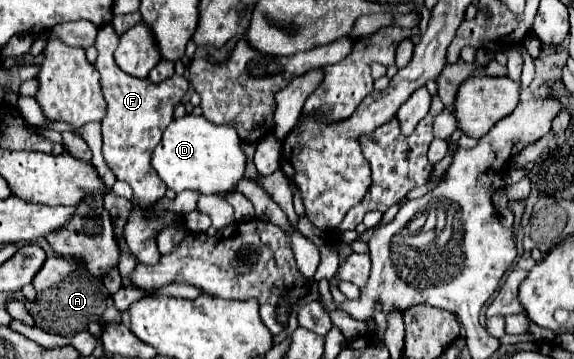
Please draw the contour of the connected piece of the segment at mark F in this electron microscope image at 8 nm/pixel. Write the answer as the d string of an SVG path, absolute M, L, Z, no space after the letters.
M105 24L105 28L99 28L95 48L99 52L97 56L97 70L101 74L101 90L107 100L107 116L103 118L103 156L111 172L117 176L117 180L127 182L133 188L133 210L127 220L125 228L125 238L131 248L131 252L137 256L139 262L143 264L155 264L159 260L159 250L155 242L155 234L179 220L175 214L155 212L153 205L165 196L165 182L153 172L151 166L151 156L155 146L161 142L161 136L165 128L173 122L173 110L177 104L181 104L183 94L189 88L189 82L185 76L173 74L169 80L153 84L147 78L135 78L125 74L117 64L115 64L115 50L119 44L119 34L111 24Z

